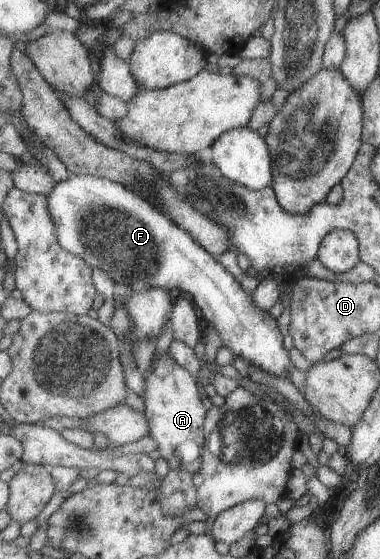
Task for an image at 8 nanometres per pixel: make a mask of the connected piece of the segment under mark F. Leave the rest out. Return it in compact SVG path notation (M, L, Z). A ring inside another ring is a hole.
M70 174L68 179L58 182L47 197L60 244L66 250L81 256L90 266L106 271L115 284L132 287L134 292L152 287L189 292L202 310L204 318L219 331L224 346L228 347L232 354L240 356L246 363L251 363L264 372L288 377L294 362L290 358L290 352L284 348L285 334L278 328L276 319L255 304L253 295L212 253L150 201L124 186L124 183L109 178L76 174Z

